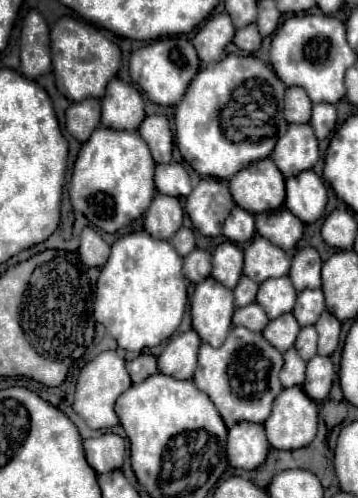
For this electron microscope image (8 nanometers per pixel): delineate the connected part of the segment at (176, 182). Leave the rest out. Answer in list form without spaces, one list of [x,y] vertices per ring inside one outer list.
[[[165,163],[155,169],[155,185],[159,193],[171,197],[187,197],[191,193],[191,179],[181,163]]]

